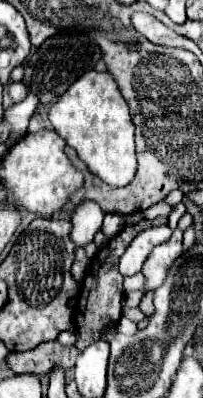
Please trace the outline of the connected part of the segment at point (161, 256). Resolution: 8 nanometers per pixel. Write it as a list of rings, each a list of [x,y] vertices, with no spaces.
[[[174,229],[168,241],[156,245],[152,253],[148,255],[148,259],[144,261],[144,267],[142,267],[142,273],[146,275],[144,291],[154,291],[154,287],[162,283],[162,279],[166,277],[166,267],[170,267],[170,259],[178,257],[174,253],[182,253],[182,231],[180,229]]]

